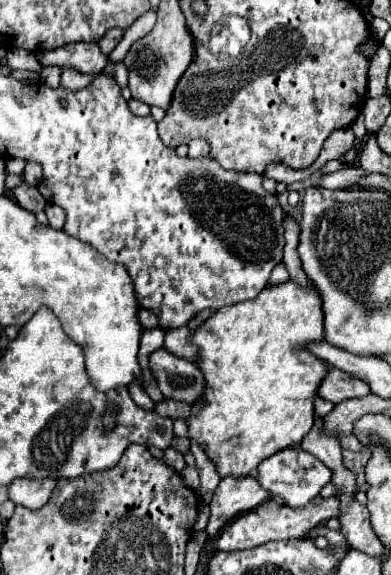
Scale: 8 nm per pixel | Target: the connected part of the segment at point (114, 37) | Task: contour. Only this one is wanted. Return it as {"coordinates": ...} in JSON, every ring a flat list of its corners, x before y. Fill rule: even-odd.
{"coordinates":[[111,28,111,30,107,30,105,36,99,40,99,48,101,48,101,52,109,56,111,50,121,42,121,38,123,38,123,30,121,30,121,28]]}

